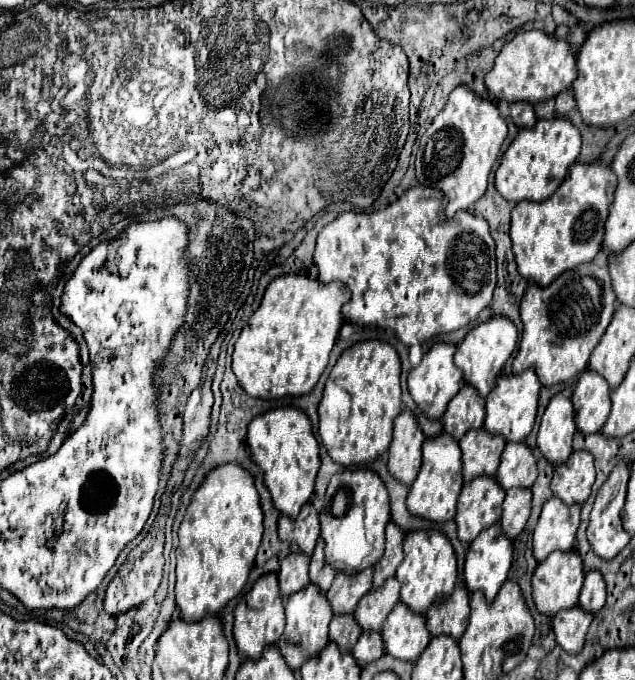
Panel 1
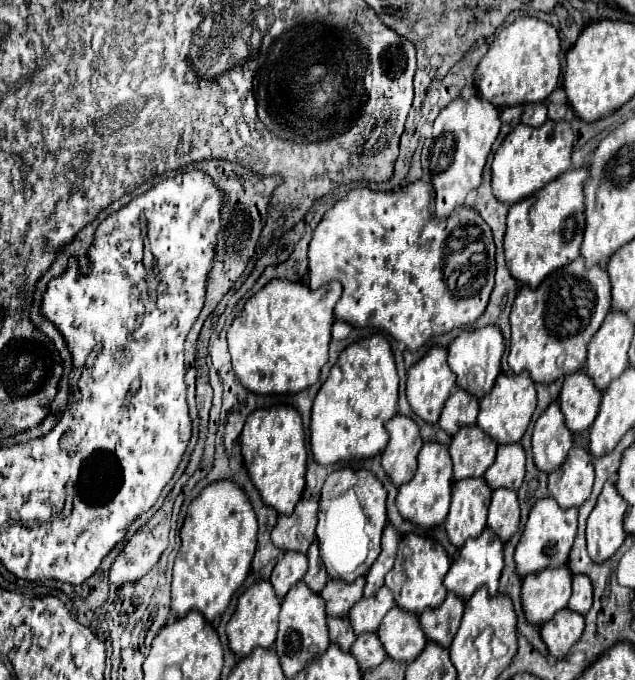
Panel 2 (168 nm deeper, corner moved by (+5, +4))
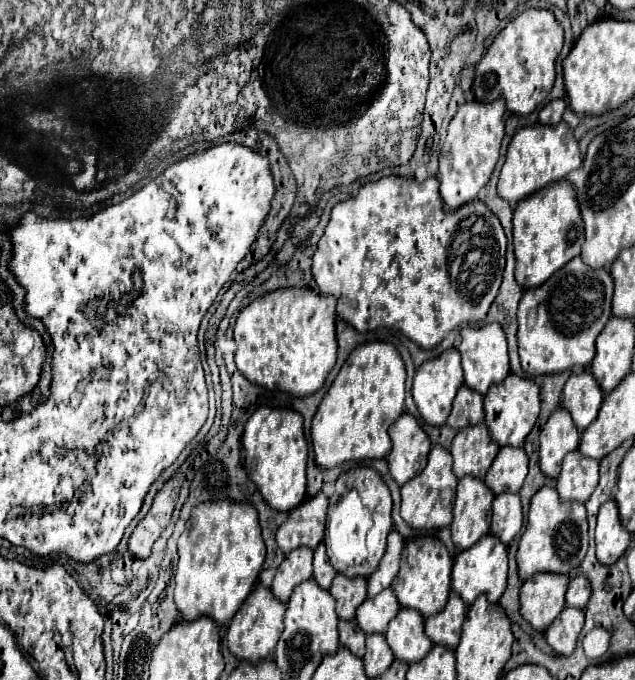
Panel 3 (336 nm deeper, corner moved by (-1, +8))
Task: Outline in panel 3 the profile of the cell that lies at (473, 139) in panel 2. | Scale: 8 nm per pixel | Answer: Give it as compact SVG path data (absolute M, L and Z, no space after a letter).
M468 101L462 103L448 125L444 145L440 149L440 195L450 209L458 209L464 203L478 197L482 187L490 181L500 155L500 143L504 137L504 101L492 103Z

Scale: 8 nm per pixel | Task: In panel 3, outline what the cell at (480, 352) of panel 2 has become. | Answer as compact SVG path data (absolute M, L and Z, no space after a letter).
M496 323L476 327L476 329L474 327L464 327L460 331L460 343L458 343L456 349L462 355L462 369L464 369L466 387L478 391L480 395L486 395L490 385L496 385L500 381L504 381L504 377L510 373L504 329L500 325L496 325Z

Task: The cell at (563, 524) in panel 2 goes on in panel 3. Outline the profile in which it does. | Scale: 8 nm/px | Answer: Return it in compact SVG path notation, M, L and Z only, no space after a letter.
M540 489L532 497L528 511L528 525L520 537L516 561L520 579L528 579L534 573L572 573L584 559L588 549L588 523L586 509L582 503L564 503L560 501L556 489Z

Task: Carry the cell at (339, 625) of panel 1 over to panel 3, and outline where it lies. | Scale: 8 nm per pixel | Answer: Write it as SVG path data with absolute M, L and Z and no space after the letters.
M348 619L348 621L338 621L338 633L340 633L340 645L350 649L356 657L364 655L364 641L366 641L366 633L358 627L356 619Z

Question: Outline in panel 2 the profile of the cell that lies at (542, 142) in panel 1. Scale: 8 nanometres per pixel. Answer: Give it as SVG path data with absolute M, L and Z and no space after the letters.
M546 121L540 127L528 127L518 125L496 149L492 159L492 189L494 197L498 201L506 203L518 203L538 189L542 189L546 183L554 181L558 175L570 169L570 153L572 153L574 133L566 121Z

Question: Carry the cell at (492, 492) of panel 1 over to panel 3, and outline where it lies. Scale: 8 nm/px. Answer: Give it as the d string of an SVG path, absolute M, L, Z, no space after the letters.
M462 477L454 501L452 541L460 549L470 549L480 537L490 533L494 493L478 477Z

